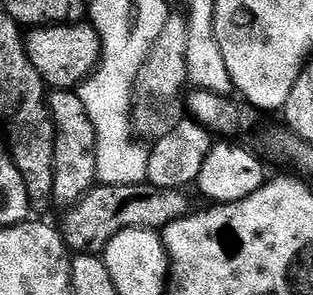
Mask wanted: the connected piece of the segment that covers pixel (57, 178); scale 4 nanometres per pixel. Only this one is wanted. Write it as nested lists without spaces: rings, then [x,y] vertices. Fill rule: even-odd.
[[[53,90],[48,96],[48,108],[56,126],[56,144],[54,145],[54,193],[53,204],[60,209],[74,206],[82,196],[97,186],[96,177],[96,134],[82,105],[82,97],[75,91]]]

